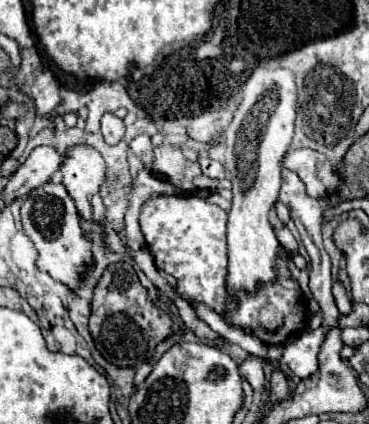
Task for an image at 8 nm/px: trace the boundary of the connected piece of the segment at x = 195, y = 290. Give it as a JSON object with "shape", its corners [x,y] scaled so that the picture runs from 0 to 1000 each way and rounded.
{"shape":[[[409,462],[382,495],[382,547],[393,557],[398,585],[420,608],[425,632],[485,660],[480,689],[507,708],[556,712],[566,726],[604,741],[610,722],[610,651],[615,651],[615,571],[610,571],[610,528],[615,500],[588,481],[561,476],[539,462]]]}

